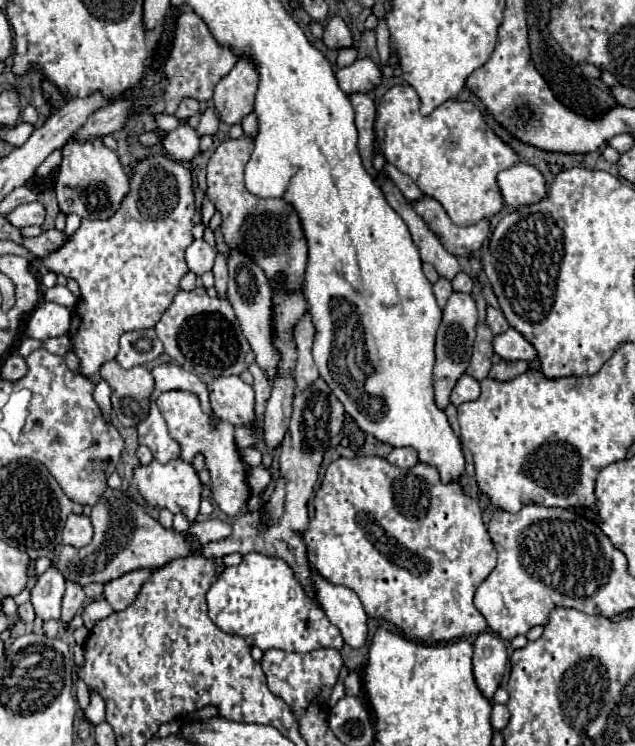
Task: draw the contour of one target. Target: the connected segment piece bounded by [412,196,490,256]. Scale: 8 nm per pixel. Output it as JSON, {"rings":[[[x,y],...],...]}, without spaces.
{"rings":[[[424,196],[420,202],[412,204],[414,210],[426,220],[430,230],[440,238],[442,246],[454,256],[474,254],[482,242],[490,236],[490,220],[484,218],[474,226],[456,226],[442,204],[430,196]]]}

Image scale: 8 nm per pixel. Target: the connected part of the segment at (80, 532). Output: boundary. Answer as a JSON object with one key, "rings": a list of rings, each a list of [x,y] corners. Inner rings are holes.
{"rings":[[[70,514],[64,526],[64,540],[62,544],[70,544],[74,548],[84,548],[92,540],[92,524],[88,516]]]}

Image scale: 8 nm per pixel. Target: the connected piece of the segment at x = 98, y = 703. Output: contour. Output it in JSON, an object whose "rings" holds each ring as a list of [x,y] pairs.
{"rings":[[[92,692],[90,694],[90,706],[86,708],[86,718],[92,722],[92,724],[100,724],[104,722],[104,712],[106,712],[106,706],[104,706],[104,700],[98,692]]]}

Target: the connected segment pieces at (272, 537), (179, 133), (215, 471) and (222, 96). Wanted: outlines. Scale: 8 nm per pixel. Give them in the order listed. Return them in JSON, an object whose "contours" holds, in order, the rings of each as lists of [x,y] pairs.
{"contours":[[[[318,378],[308,388],[296,392],[294,396],[294,412],[290,418],[288,432],[282,440],[282,454],[280,454],[280,478],[276,484],[276,490],[272,498],[264,504],[258,512],[246,512],[242,514],[234,526],[232,534],[226,540],[208,542],[196,548],[196,556],[204,558],[222,558],[226,554],[248,554],[248,552],[260,552],[266,556],[278,556],[286,560],[296,576],[300,578],[304,590],[314,596],[310,586],[310,566],[306,558],[306,546],[300,538],[300,532],[308,526],[308,512],[306,502],[314,492],[314,484],[318,478],[318,468],[322,462],[322,456],[334,436],[340,434],[344,422],[344,406],[340,400],[332,394],[328,384]]],[[[180,124],[180,128],[164,136],[162,146],[170,158],[178,162],[190,162],[198,154],[198,134],[188,124]]],[[[184,390],[164,392],[158,396],[156,404],[168,424],[170,436],[180,444],[180,458],[192,462],[198,452],[204,456],[206,468],[212,478],[212,496],[216,490],[218,508],[228,516],[236,516],[246,506],[246,498],[250,496],[250,486],[246,482],[246,474],[248,474],[246,464],[234,442],[234,426],[202,412],[198,398]]],[[[238,58],[236,66],[226,74],[214,90],[214,108],[228,126],[242,124],[242,120],[252,112],[254,96],[258,88],[258,72],[254,64],[246,58]]]]}

